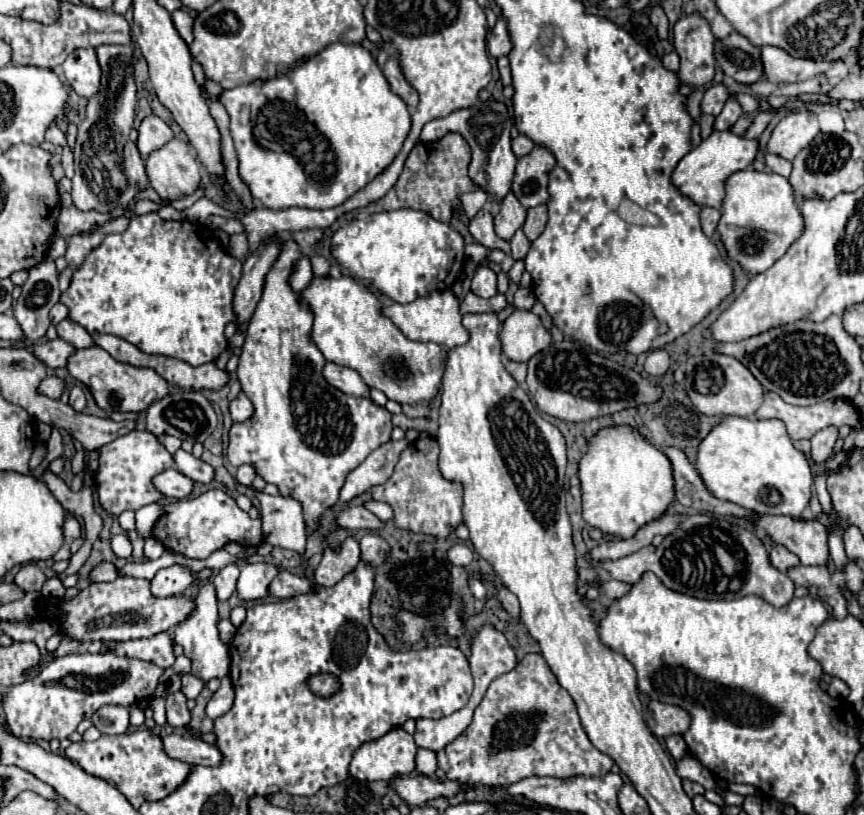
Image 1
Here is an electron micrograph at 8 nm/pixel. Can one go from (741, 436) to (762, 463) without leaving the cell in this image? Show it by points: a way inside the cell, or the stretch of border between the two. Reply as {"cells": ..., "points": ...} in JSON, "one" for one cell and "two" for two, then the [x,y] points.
{"cells":"one","points":[[754,449]]}

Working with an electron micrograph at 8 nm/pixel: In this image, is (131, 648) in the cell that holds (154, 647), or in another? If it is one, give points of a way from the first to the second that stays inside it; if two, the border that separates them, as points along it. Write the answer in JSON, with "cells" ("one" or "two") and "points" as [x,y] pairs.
{"cells":"one","points":[[146,645]]}

